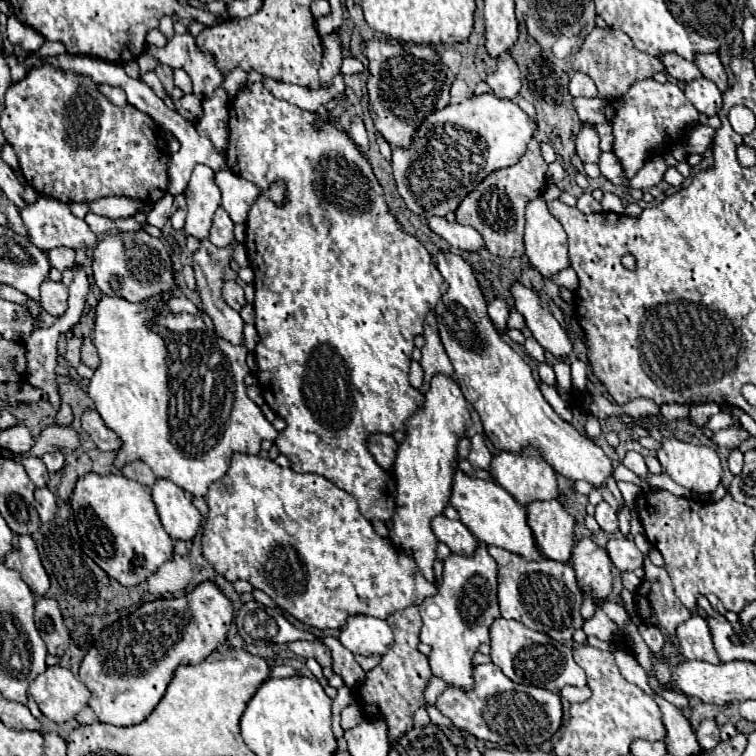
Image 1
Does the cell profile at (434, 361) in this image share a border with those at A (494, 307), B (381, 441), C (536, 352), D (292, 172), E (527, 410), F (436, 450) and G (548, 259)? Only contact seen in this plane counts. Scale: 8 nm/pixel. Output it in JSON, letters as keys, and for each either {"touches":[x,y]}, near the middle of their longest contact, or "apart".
{"A":"apart","B":"apart","C":"apart","D":{"touches":[424,320]},"E":{"touches":[443,344]},"F":{"touches":[443,375]},"G":"apart"}

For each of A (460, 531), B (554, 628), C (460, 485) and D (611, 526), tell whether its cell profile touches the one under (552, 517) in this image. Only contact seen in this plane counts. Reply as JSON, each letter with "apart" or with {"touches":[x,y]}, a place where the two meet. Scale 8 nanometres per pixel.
{"A":"apart","B":{"touches":[556,561]},"C":{"touches":[533,534]},"D":"apart"}

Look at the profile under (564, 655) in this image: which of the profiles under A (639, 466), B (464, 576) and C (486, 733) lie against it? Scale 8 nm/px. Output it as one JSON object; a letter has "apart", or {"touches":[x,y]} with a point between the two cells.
{"A":"apart","B":{"touches":[490,627]},"C":{"touches":[519,682]}}

